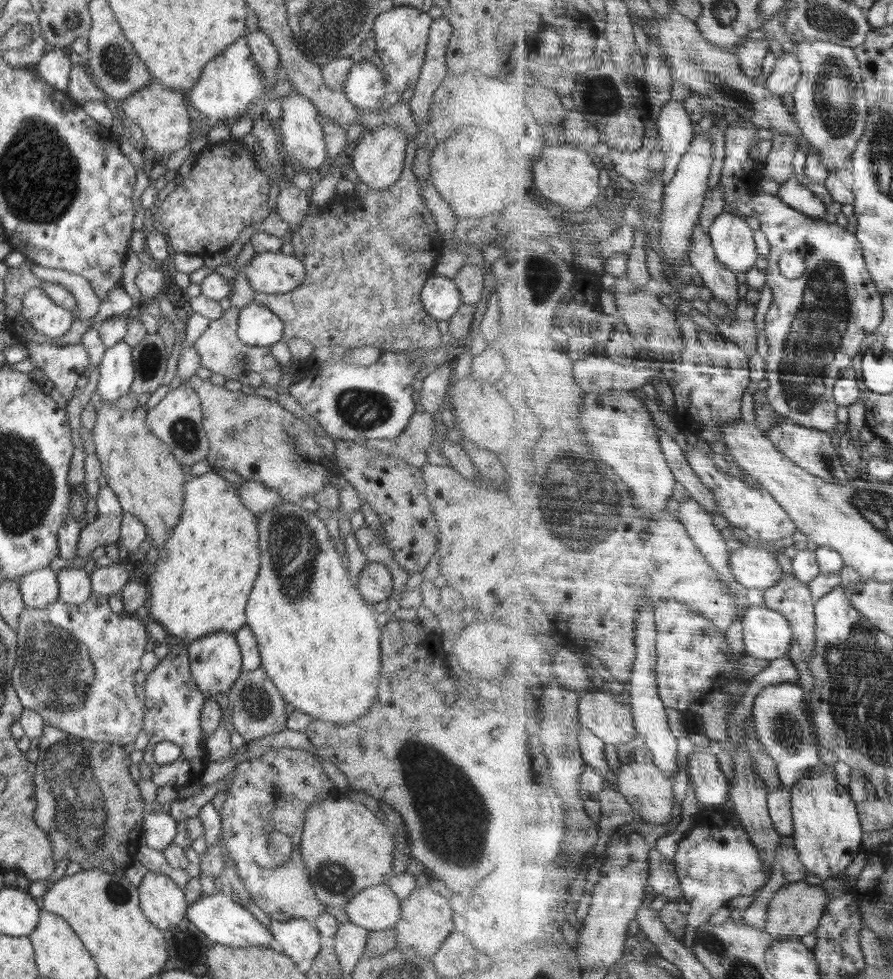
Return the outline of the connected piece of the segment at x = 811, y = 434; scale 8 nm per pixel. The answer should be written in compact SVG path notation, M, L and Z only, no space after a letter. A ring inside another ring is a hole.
M792 420L781 423L768 434L774 445L796 464L813 472L816 476L821 476L826 481L830 481L831 484L847 484L849 482L848 474L844 470L844 466L842 466L842 460L845 460L840 456L838 449L834 448L831 435L831 432L801 426Z

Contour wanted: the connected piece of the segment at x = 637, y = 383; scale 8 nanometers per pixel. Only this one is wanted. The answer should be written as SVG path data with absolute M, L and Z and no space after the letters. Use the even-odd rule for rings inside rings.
M594 354L584 360L574 360L574 374L578 383L586 389L587 393L598 393L606 395L610 390L626 390L632 391L641 388L644 384L654 382L654 378L658 378L663 372L664 360L653 361L647 359L635 359L630 364L619 364L614 362L612 358L602 357Z

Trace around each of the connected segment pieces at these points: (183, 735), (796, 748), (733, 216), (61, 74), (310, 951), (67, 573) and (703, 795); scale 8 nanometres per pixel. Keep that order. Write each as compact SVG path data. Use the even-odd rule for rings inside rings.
M169 641L167 650L161 652L158 665L146 675L144 683L145 713L143 729L148 735L148 744L144 752L144 761L152 770L151 780L160 786L181 788L187 785L200 784L200 776L209 762L206 756L204 731L200 725L202 708L208 700L199 690L190 673L187 644ZM159 742L172 742L182 748L182 754L172 764L158 764L152 750Z
M798 682L778 683L768 686L758 695L753 709L758 738L766 752L778 762L784 788L792 790L798 781L813 775L815 766L824 765L822 751L818 747L816 729L810 719L806 691Z
M737 212L721 214L710 228L716 254L734 272L747 273L762 256L754 240L754 232L746 218Z
M48 48L34 66L37 74L58 91L66 92L72 63L63 48Z
M293 919L286 922L271 920L269 930L283 948L283 953L294 963L314 959L320 952L318 930L311 922L304 919Z
M64 568L58 572L58 587L60 587L59 598L64 602L80 606L90 598L91 589L90 576L80 568Z
M694 752L689 764L690 782L704 806L717 808L729 800L732 783L721 768L718 755Z

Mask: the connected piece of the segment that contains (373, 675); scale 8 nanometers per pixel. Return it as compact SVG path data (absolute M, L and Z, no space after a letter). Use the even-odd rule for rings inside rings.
M282 500L282 504L276 506L274 510L268 510L268 512L257 516L261 564L250 596L248 596L245 615L246 624L250 625L250 629L252 629L254 637L256 637L258 652L261 656L261 667L266 671L266 675L270 677L284 701L292 705L295 710L303 712L313 719L322 720L325 724L333 724L336 727L344 726L347 723L350 724L356 718L360 718L360 716L364 716L368 712L368 708L372 706L372 702L378 695L378 678L380 678L380 670L382 670L382 649L381 630L376 621L377 614L366 605L356 585L352 584L349 577L346 576L347 569L342 564L341 555L335 550L335 542L330 540L330 534L328 534L324 520L320 520L312 512L302 510L297 503L286 500Z

